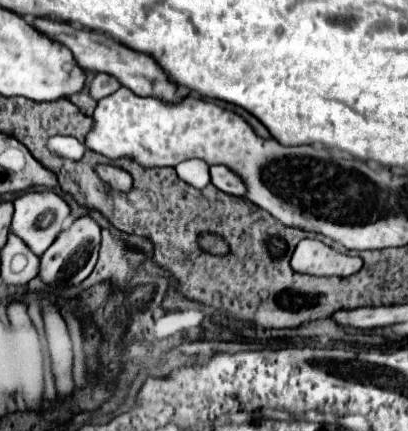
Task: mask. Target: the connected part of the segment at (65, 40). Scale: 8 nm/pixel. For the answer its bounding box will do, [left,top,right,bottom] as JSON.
[33,18,177,102]

